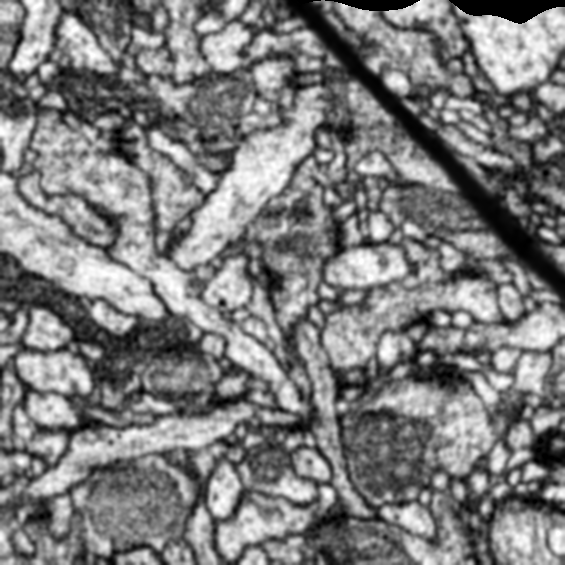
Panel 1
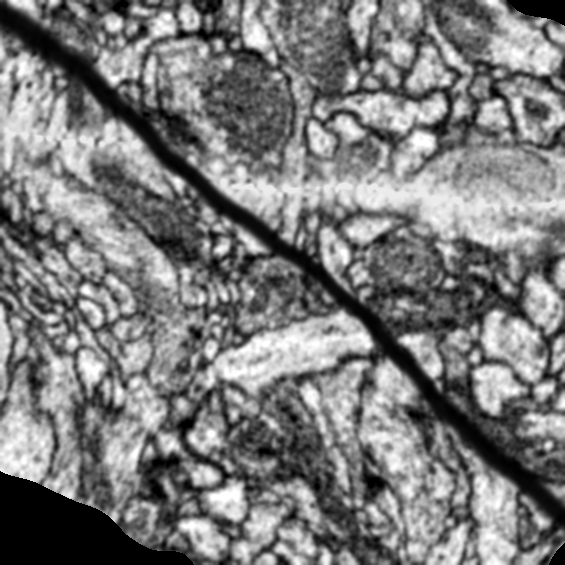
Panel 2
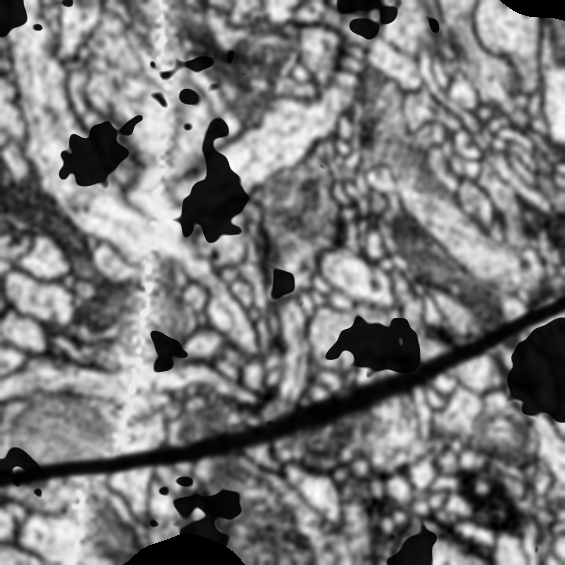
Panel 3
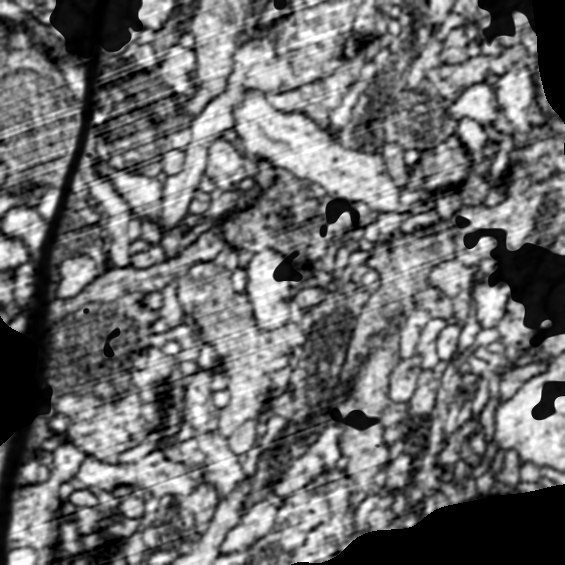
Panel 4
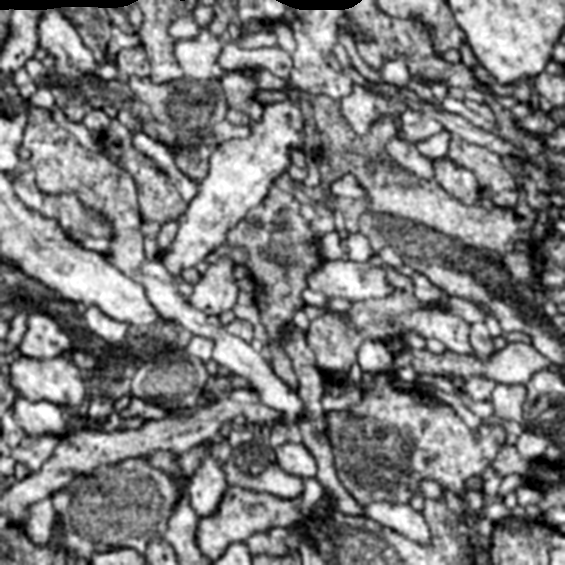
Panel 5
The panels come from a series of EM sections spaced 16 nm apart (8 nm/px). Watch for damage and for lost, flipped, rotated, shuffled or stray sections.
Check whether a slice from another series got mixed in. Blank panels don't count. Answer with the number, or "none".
none

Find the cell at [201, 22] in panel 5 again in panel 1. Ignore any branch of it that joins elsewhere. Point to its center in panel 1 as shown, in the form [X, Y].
[234, 5]

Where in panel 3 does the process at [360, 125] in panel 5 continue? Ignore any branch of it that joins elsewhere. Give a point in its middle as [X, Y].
[421, 108]

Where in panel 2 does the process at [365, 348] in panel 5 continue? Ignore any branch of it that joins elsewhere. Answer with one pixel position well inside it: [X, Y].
[239, 107]

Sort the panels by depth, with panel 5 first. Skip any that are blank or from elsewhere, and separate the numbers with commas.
5, 1, 3, 2, 4

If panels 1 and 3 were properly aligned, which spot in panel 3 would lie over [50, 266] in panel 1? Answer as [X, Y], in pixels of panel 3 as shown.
[69, 194]

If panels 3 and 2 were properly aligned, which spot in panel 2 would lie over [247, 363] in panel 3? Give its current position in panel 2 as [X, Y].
[331, 206]

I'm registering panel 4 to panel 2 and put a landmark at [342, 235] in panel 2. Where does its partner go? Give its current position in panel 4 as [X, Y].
[159, 205]

